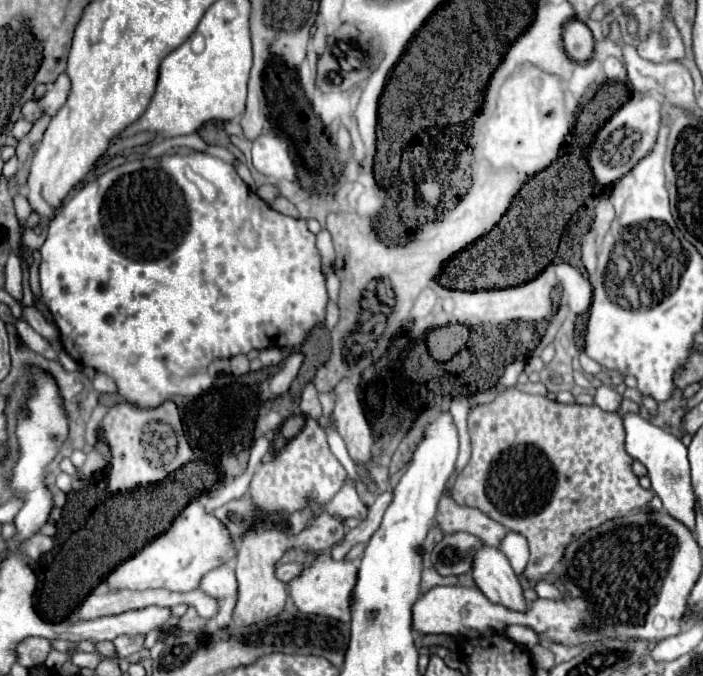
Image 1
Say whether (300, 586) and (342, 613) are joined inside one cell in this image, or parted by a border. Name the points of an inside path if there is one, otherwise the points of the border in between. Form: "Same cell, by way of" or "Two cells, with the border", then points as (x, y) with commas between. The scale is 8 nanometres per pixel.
Same cell, by way of (340, 612)

